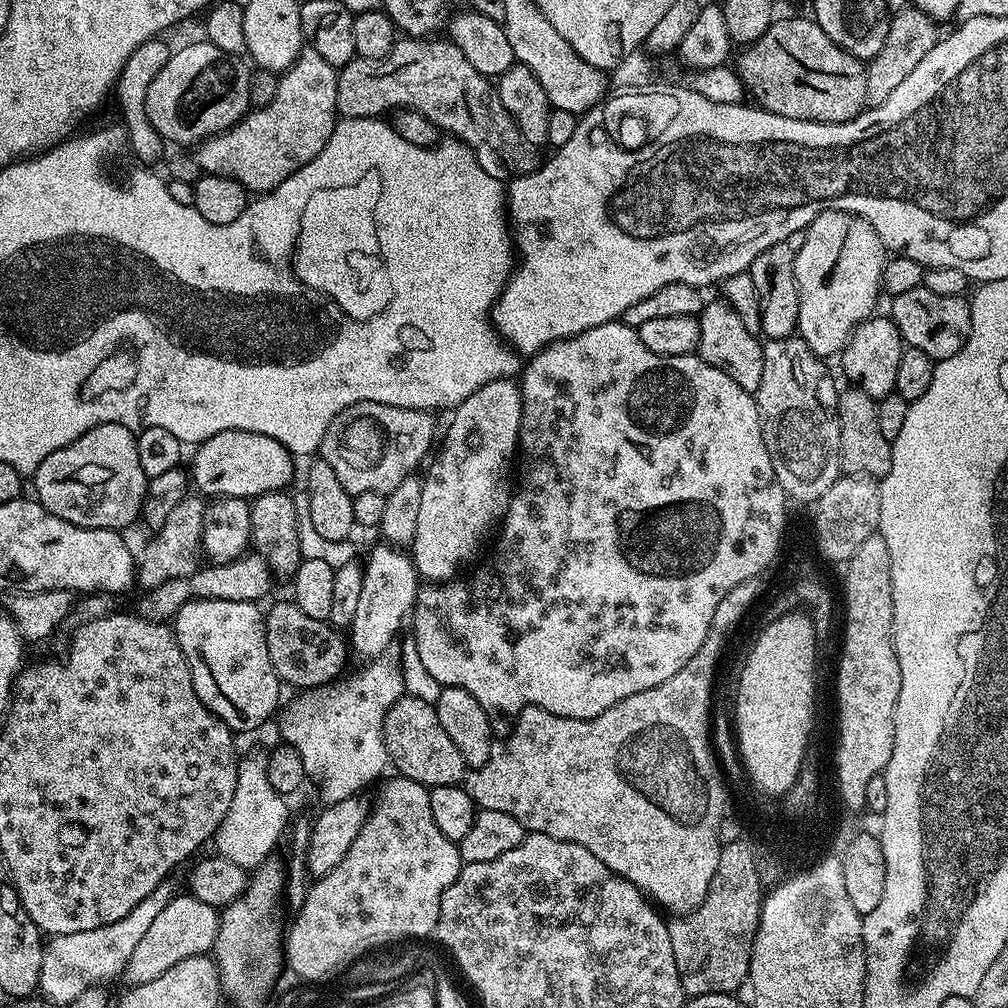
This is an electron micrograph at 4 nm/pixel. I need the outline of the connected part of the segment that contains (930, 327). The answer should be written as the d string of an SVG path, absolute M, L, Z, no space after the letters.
M925 286L906 290L906 294L891 297L890 319L900 331L900 339L910 348L930 354L934 361L945 360L962 350L972 329L972 306L963 295L947 296L932 293Z

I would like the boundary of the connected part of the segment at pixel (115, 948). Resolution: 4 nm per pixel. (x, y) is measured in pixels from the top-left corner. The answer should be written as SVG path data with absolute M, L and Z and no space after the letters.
M164 885L158 886L146 896L144 900L136 904L124 918L115 920L113 923L96 927L90 931L78 931L74 934L51 937L45 945L42 958L42 974L40 975L39 991L41 995L53 1005L62 1004L68 1006L74 999L78 998L87 989L103 985L104 981L119 977L129 962L132 951L142 940L142 936L149 930L153 920L166 908L173 896L164 896Z

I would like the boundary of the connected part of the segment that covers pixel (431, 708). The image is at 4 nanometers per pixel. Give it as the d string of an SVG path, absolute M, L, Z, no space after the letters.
M400 696L384 719L384 741L389 757L400 767L397 768L399 775L407 780L418 782L429 790L463 781L466 773L464 759L462 754L458 754L458 746L450 742L450 734L442 730L435 704L422 702L422 698L417 696Z

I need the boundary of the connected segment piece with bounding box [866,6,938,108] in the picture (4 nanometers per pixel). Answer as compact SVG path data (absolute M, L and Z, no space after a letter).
M915 6L901 8L896 16L888 24L888 33L880 44L880 52L873 60L866 64L866 105L868 108L877 108L894 94L894 90L901 85L913 70L918 67L918 62L930 54L930 50L936 45L938 39L937 21L927 16L921 9Z

